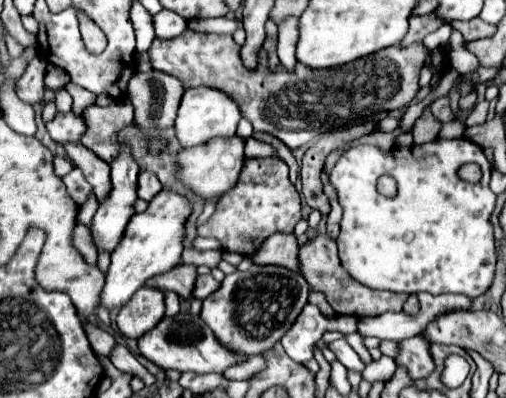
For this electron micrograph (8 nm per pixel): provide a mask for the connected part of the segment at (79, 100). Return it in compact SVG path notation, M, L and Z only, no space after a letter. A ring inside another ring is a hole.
M68 83L68 85L66 85L66 91L68 91L68 93L72 95L72 99L74 99L74 105L72 105L74 115L80 115L88 105L94 105L94 101L96 101L96 95L94 95L92 91L86 91L86 89L82 89L82 87L74 85L74 83Z

